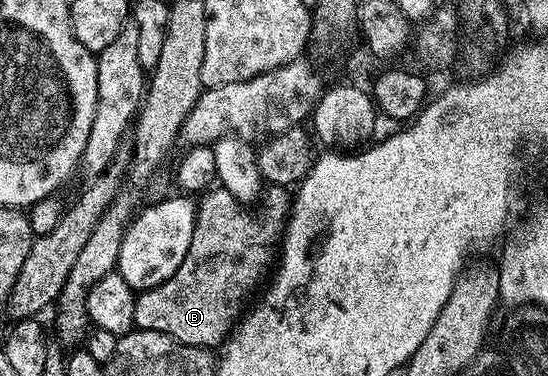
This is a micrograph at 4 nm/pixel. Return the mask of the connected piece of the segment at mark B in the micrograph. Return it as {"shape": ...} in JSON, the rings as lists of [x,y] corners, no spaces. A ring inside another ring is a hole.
{"shape":[[[270,185],[263,198],[265,211],[261,222],[252,218],[245,211],[248,209],[226,190],[210,188],[200,198],[196,203],[191,248],[187,248],[183,264],[163,284],[137,294],[133,325],[139,330],[169,334],[192,346],[213,348],[217,341],[228,339],[238,325],[243,314],[241,302],[252,296],[261,281],[266,281],[275,262],[274,251],[272,254],[269,246],[276,247],[282,237],[291,213],[291,194],[286,187]]]}

